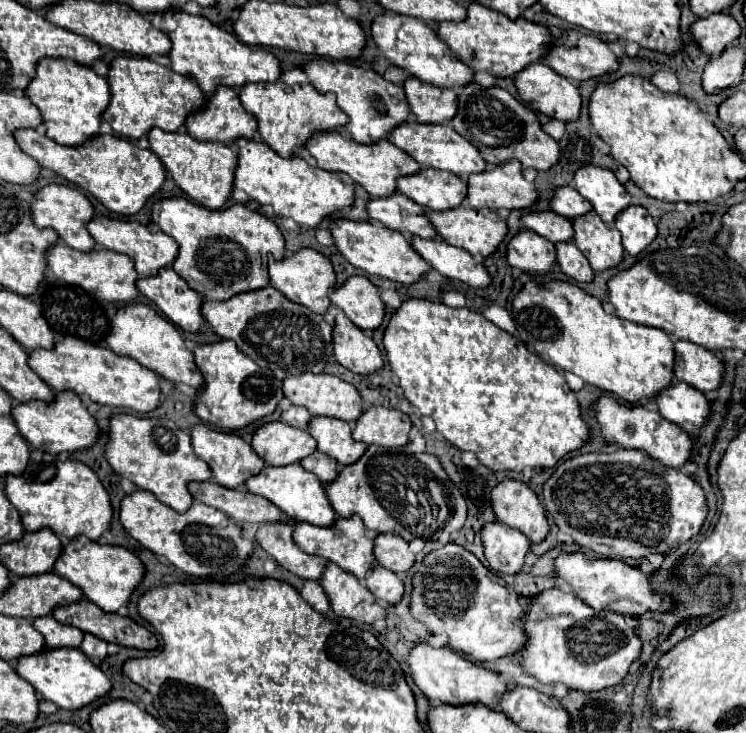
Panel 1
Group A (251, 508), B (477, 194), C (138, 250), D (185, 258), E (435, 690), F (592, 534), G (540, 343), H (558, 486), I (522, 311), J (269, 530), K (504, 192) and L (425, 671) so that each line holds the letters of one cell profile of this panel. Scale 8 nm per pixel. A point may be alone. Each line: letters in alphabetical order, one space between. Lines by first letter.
A
B K
C
D
E L
F H
G I
J

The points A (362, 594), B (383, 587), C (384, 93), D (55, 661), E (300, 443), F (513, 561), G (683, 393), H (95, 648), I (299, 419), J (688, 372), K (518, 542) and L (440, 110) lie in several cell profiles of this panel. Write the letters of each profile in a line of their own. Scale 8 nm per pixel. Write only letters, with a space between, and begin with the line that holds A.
A
B
C
D
E
F K
G
H
I
J
L

